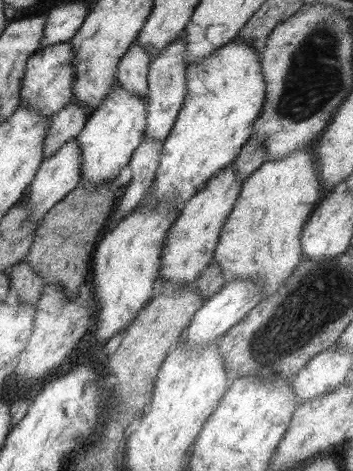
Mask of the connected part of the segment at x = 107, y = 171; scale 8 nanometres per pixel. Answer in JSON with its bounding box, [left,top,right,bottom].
[75,83,148,186]

